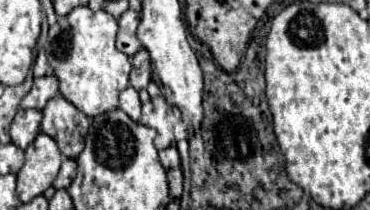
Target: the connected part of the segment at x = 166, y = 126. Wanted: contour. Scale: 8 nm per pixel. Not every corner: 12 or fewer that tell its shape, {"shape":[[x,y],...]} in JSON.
{"shape":[[163,97],[143,105],[141,125],[157,131],[155,147],[173,145],[181,113]]}

